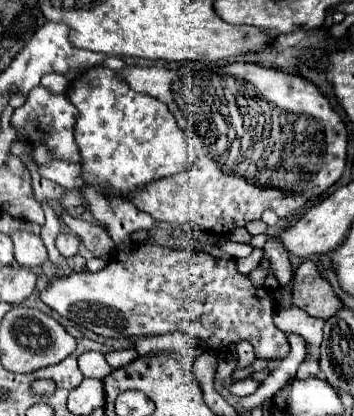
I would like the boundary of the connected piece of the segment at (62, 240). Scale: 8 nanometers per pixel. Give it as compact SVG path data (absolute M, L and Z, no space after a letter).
M60 234L56 238L56 248L60 250L62 256L70 258L70 256L76 256L78 254L78 248L80 248L80 238L76 234Z

